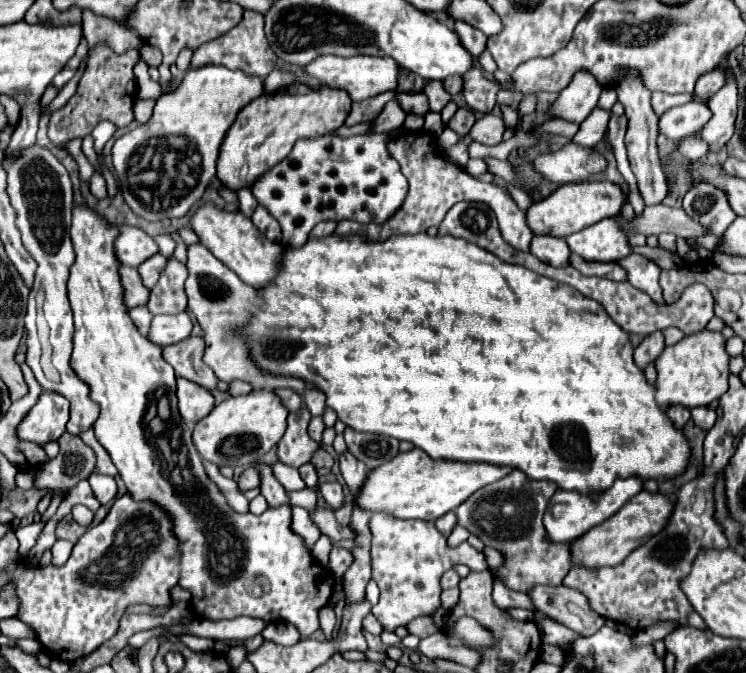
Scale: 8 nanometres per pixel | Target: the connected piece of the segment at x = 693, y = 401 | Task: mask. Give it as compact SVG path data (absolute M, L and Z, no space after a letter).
M706 329L684 337L672 347L664 347L656 359L656 401L660 409L670 405L684 405L694 409L718 401L728 391L728 361L730 355L726 353L726 339L722 333L710 333Z

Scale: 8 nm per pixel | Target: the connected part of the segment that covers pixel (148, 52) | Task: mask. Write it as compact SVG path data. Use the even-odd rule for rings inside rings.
M148 44L144 45L142 49L140 49L140 55L142 55L144 61L149 66L158 67L162 62L162 54L159 49Z

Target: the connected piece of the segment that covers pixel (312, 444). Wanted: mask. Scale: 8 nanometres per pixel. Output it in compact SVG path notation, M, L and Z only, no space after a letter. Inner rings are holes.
M290 413L288 415L288 429L284 437L278 443L278 461L286 463L290 467L302 467L310 461L314 451L320 447L316 441L312 441L306 433L306 427L310 423L310 413Z

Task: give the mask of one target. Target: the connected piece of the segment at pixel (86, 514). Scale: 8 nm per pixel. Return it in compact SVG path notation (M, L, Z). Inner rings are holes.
M76 505L76 507L72 509L72 515L74 515L74 519L76 519L80 525L84 525L84 527L90 527L92 521L94 521L94 511L90 511L88 507L82 507L82 505Z

